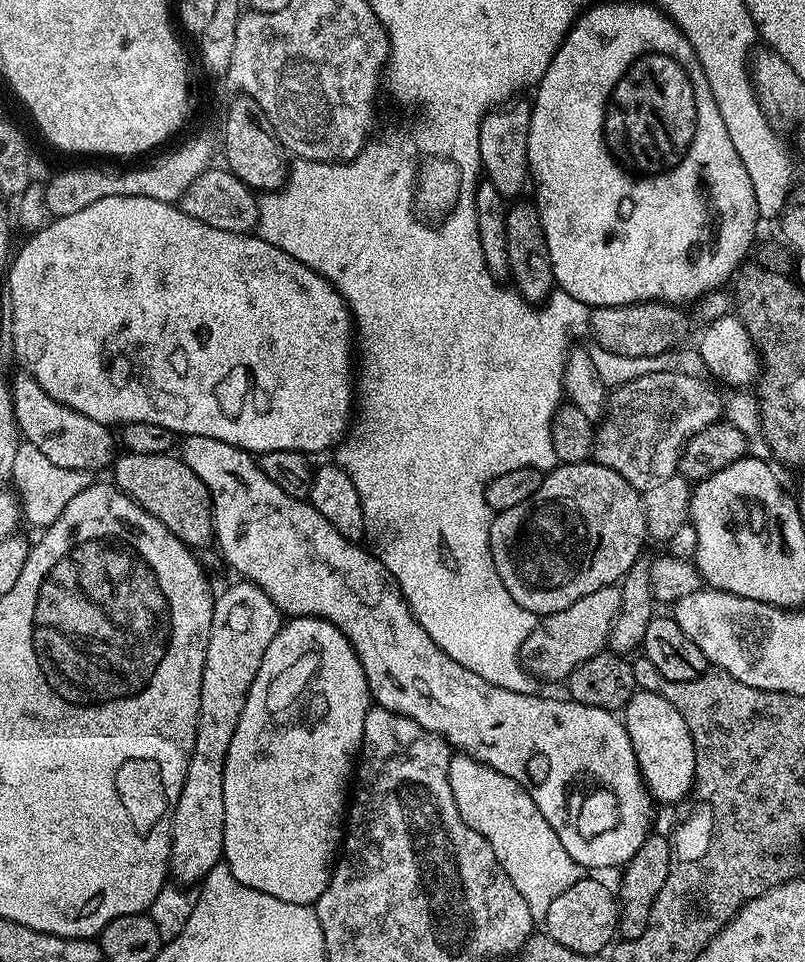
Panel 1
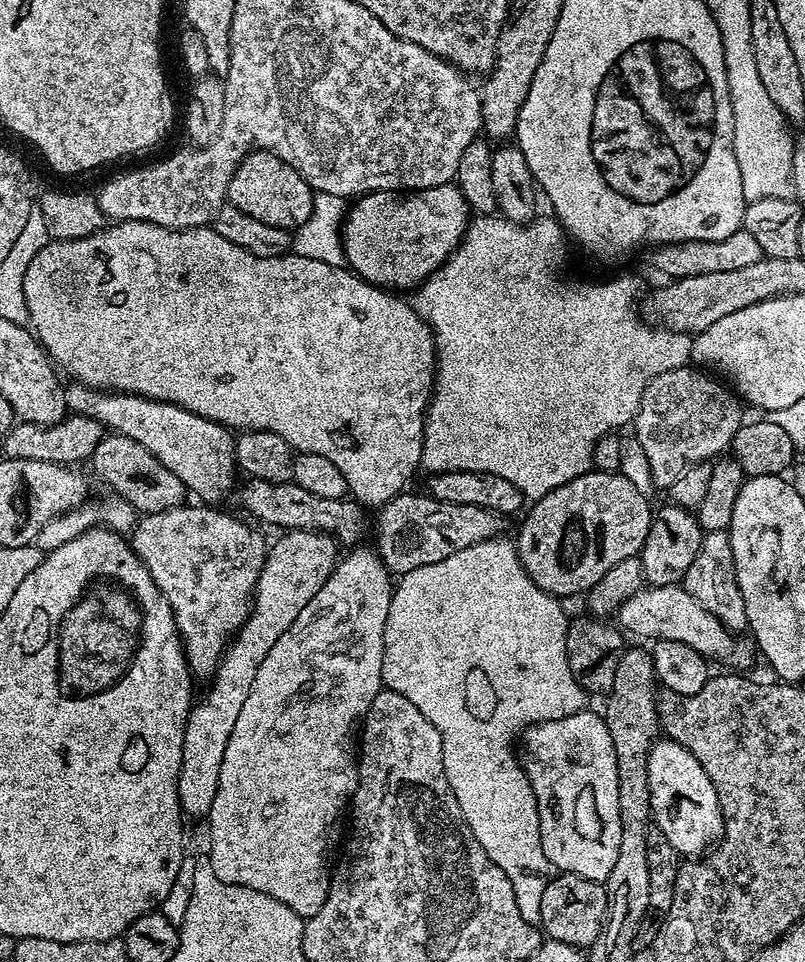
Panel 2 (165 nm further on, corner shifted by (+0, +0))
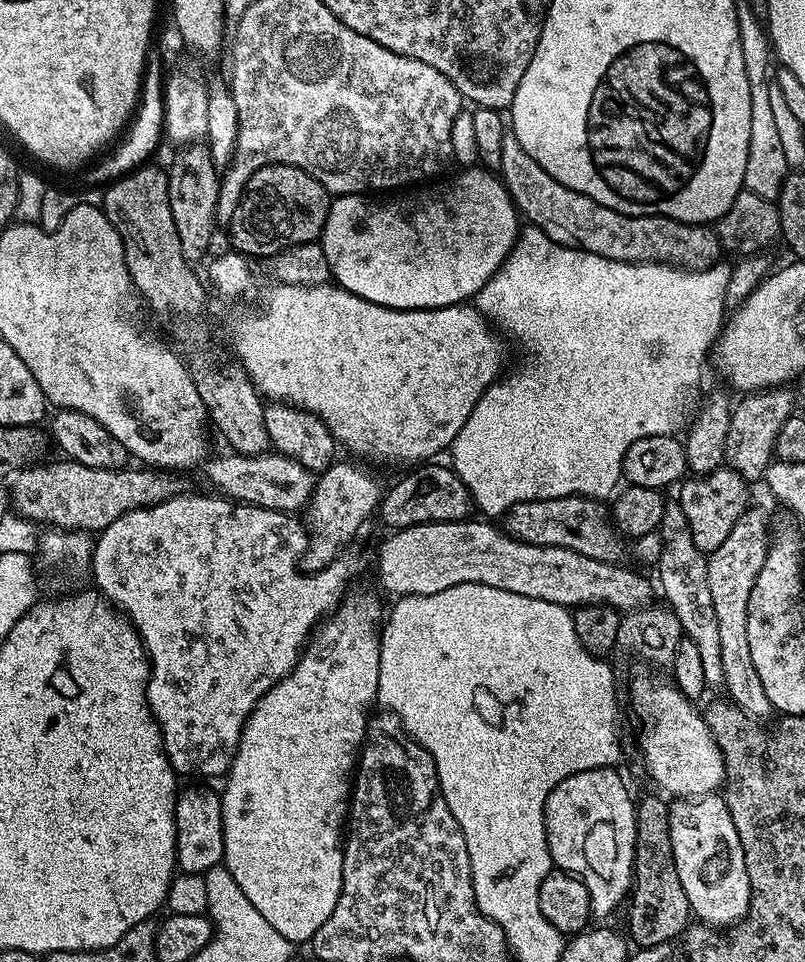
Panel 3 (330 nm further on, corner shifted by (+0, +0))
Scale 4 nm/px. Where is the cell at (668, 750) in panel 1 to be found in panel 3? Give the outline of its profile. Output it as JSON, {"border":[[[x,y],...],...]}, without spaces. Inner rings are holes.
{"border":[[[711,794],[695,798],[676,798],[668,805],[670,814],[670,846],[674,846],[674,866],[678,866],[678,879],[686,890],[691,915],[701,925],[720,930],[737,924],[748,912],[752,887],[750,874],[746,874],[746,858],[742,854],[742,842],[738,830],[734,830],[734,818],[726,806],[723,795]]]}

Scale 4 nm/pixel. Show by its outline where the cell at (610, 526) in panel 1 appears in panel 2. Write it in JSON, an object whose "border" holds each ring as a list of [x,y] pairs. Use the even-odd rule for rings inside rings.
{"border":[[[583,472],[581,476],[558,486],[558,490],[550,490],[550,494],[535,501],[532,509],[529,507],[523,513],[524,521],[514,535],[516,553],[520,555],[526,574],[530,574],[532,581],[550,595],[565,598],[576,596],[579,592],[587,593],[600,581],[602,574],[610,570],[610,566],[618,566],[622,558],[639,553],[654,515],[653,505],[648,504],[651,504],[649,497],[638,494],[635,486],[619,472]]]}

